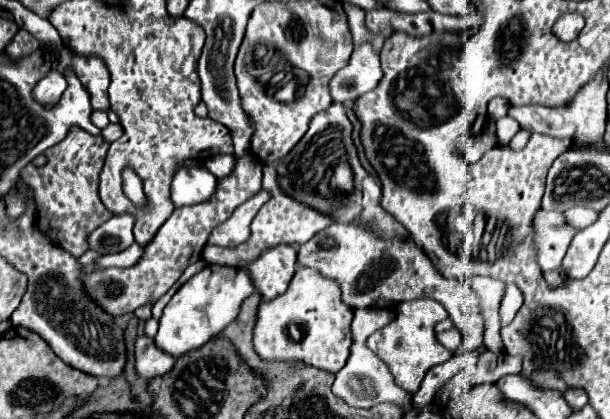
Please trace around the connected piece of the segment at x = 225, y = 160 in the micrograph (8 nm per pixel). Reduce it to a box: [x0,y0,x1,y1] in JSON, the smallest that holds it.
[206,154,236,178]

